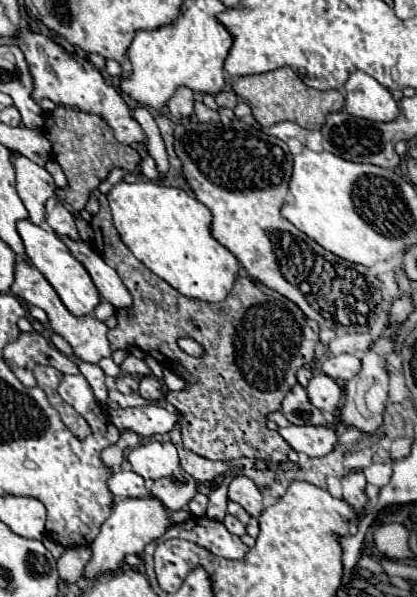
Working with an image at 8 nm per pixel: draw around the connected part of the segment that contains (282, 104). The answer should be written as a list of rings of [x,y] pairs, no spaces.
[[[281,67],[261,75],[239,77],[233,83],[233,91],[241,97],[241,101],[245,101],[251,107],[255,119],[263,127],[269,127],[281,121],[293,121],[305,129],[321,129],[325,123],[325,117],[329,113],[341,111],[345,103],[345,97],[339,91],[317,91],[307,87],[289,67]]]

